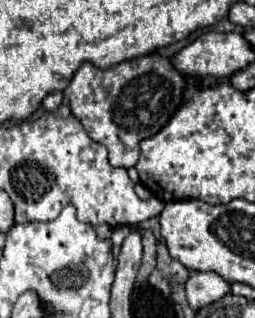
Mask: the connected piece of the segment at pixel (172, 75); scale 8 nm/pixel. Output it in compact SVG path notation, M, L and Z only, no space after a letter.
M158 54L134 58L134 60L122 62L122 64L116 64L108 70L100 70L94 64L86 62L74 74L72 82L64 90L64 96L68 98L74 116L82 122L86 134L94 142L106 146L108 162L116 168L132 168L132 166L136 166L136 162L140 158L140 142L146 138L152 138L170 122L170 118L186 104L184 94L188 90L196 90L196 88L206 86L204 78L200 78L200 76L192 76L192 78L194 78L194 84L188 82L190 76L186 76L184 72L174 68L170 56L158 56Z

